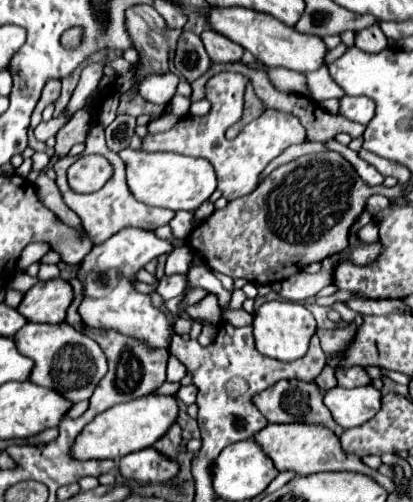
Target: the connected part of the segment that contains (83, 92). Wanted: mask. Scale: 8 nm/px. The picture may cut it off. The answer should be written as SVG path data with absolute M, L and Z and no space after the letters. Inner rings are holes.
M102 62L88 64L88 66L82 70L80 82L78 82L78 86L76 86L76 90L74 90L74 94L72 94L70 102L68 102L68 106L66 106L66 110L68 110L68 112L66 112L68 120L72 118L72 114L74 114L76 110L80 110L80 108L86 106L86 98L88 98L88 96L96 94L98 82L100 82L100 78L102 78L102 74L104 74L102 70L104 70L104 64L102 64Z

